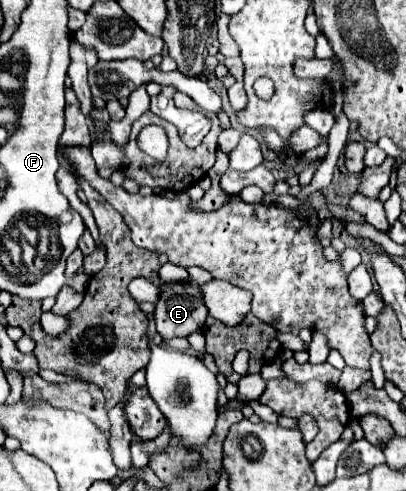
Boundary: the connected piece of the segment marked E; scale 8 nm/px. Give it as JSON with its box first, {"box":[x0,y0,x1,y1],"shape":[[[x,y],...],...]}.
{"box":[155,282,207,340],"shape":[[[161,282],[159,300],[155,304],[155,324],[163,340],[173,336],[189,336],[203,328],[207,308],[201,300],[201,286],[189,282]]]}

